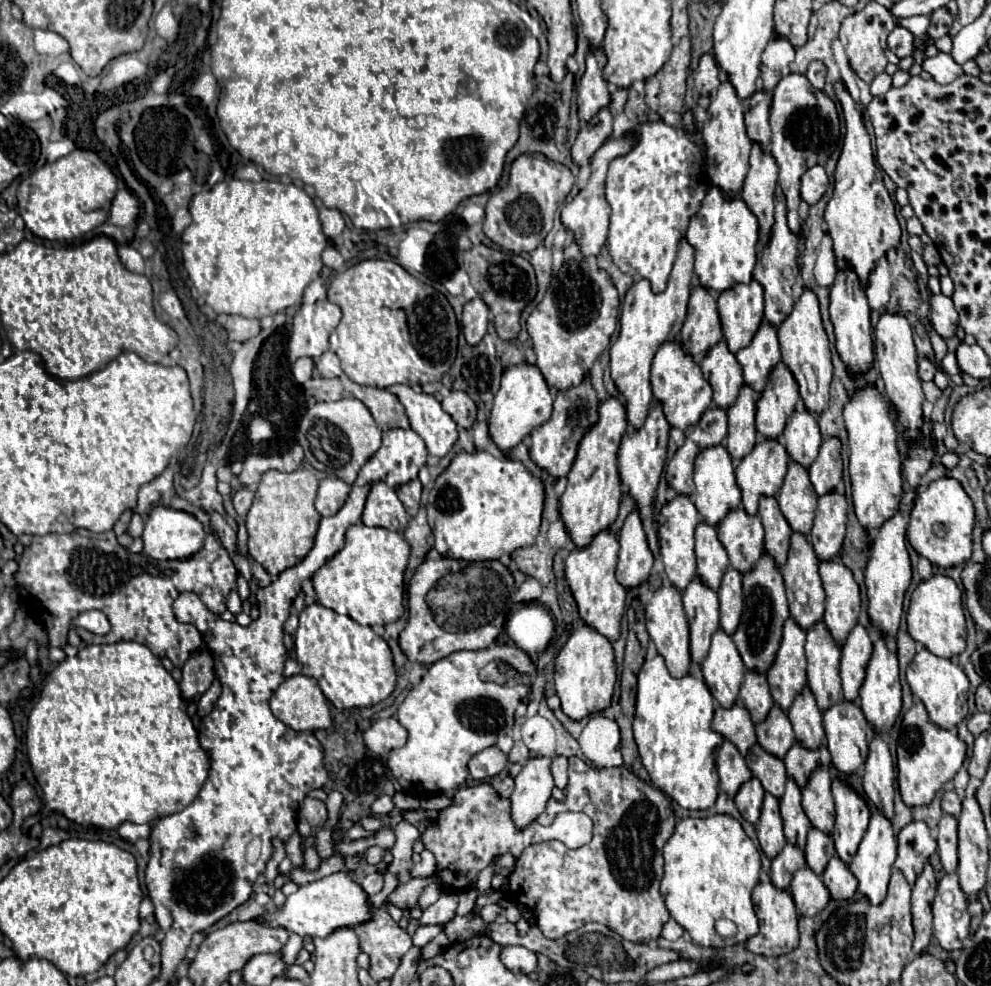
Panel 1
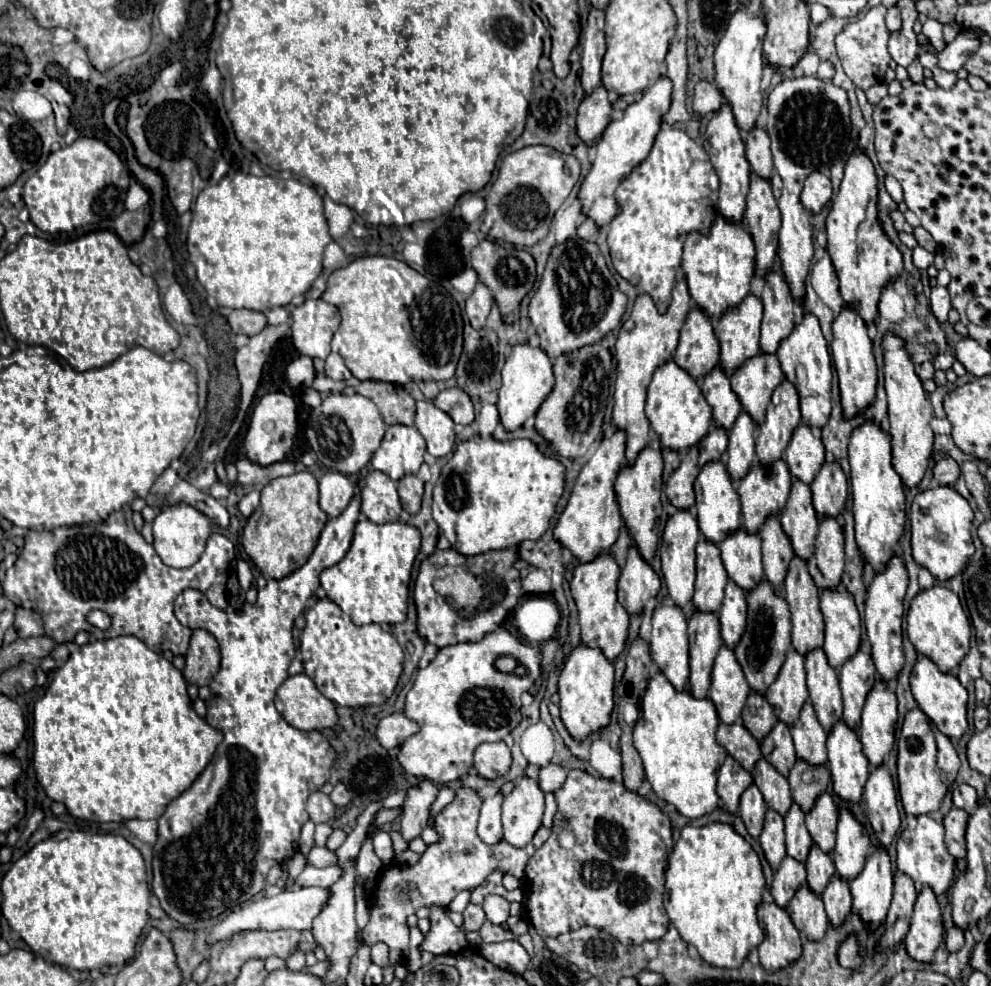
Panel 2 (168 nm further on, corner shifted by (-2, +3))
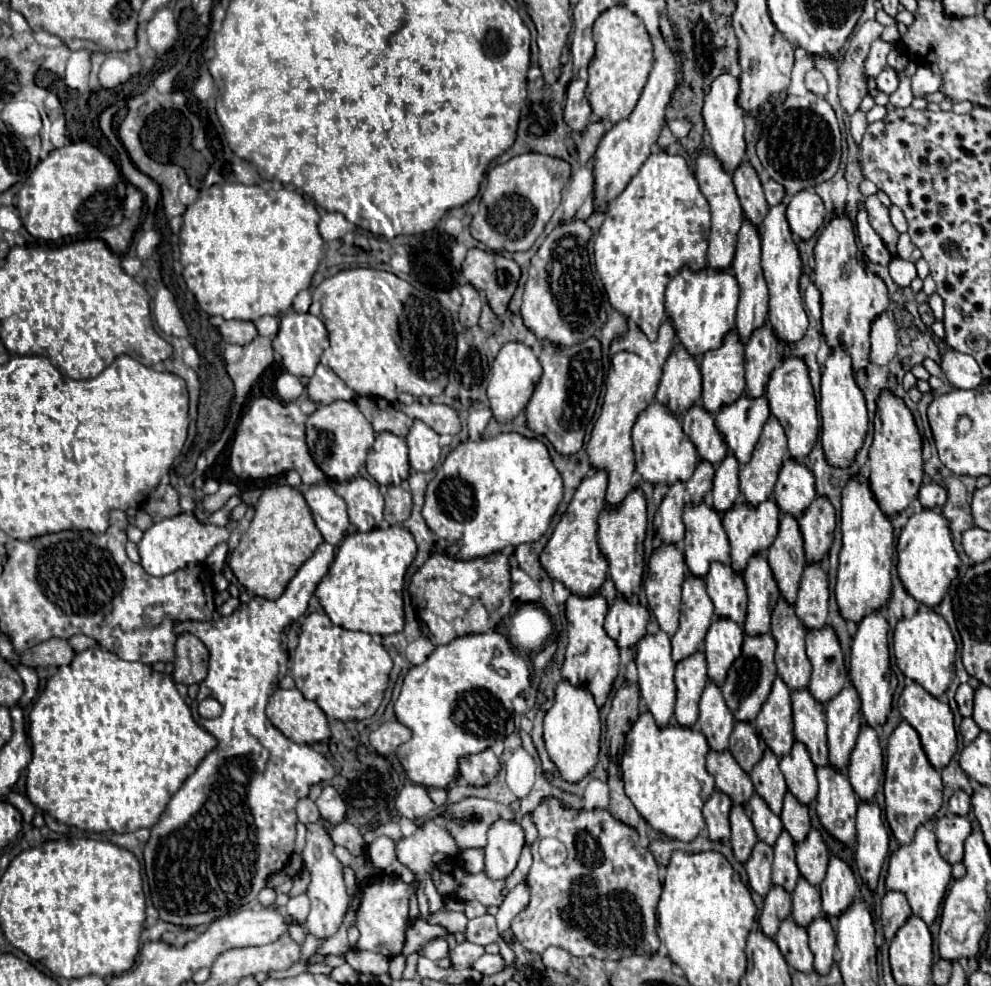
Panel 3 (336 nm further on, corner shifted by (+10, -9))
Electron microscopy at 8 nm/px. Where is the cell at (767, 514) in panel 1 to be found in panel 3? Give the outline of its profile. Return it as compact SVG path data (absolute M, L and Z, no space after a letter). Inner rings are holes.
M762 555L750 559L744 571L744 583L748 589L748 619L744 623L744 633L752 637L764 635L770 631L770 615L780 593L770 565Z

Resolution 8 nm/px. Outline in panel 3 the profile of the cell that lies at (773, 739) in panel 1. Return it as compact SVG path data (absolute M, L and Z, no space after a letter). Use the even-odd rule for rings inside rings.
M770 749L764 753L762 761L752 769L750 779L754 783L754 791L764 797L764 801L776 815L780 815L782 799L786 793L786 781L778 769L778 757Z

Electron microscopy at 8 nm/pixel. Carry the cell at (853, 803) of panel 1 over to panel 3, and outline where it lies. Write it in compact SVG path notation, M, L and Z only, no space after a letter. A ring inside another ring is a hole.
M832 857L828 863L828 873L820 885L822 895L822 913L828 919L840 917L848 905L852 905L856 895L856 879L852 869L840 861L838 857Z

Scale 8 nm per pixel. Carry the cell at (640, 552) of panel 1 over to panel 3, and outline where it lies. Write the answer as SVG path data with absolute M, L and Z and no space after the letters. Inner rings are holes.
M618 597L616 603L610 607L608 615L606 615L606 623L604 623L604 629L608 633L608 637L612 637L618 645L618 649L630 649L634 647L644 635L646 635L646 625L650 621L650 613L636 601L636 599L624 599L624 597Z

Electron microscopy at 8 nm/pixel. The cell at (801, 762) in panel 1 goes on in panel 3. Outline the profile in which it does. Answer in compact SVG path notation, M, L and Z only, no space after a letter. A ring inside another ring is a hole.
M786 793L784 797L784 809L780 813L780 819L784 823L784 829L788 829L790 837L800 843L806 839L810 831L810 817L808 817L808 807L798 803L798 799L792 793Z

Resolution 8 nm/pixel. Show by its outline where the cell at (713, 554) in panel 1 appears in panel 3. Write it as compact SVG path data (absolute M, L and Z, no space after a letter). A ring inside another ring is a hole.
M688 573L682 587L682 615L680 629L672 637L672 661L678 663L684 657L702 649L704 635L714 619L714 605L706 595L704 579Z

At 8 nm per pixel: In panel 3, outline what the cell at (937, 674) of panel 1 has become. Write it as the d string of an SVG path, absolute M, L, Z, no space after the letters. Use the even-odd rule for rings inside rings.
M910 681L902 695L900 695L900 701L898 701L898 709L902 713L902 717L918 731L920 735L920 743L922 743L922 749L930 761L930 765L934 769L944 769L952 755L956 753L956 730L954 726L954 717L952 717L952 711L948 707L948 703L932 697L930 693L926 693L918 683Z

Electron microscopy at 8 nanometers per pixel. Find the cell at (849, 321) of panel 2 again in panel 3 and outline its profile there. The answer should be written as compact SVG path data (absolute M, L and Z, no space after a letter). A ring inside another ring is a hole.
M840 345L832 349L826 361L826 369L822 373L822 391L820 391L820 417L822 417L822 447L824 455L828 457L828 465L840 465L846 469L854 463L856 453L860 451L866 431L868 431L868 413L864 395L856 385L850 355Z

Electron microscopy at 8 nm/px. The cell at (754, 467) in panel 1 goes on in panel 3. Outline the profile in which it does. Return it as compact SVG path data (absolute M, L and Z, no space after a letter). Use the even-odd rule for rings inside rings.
M764 501L758 507L750 507L746 503L734 505L730 511L726 511L722 515L722 525L724 525L724 531L726 531L730 547L732 547L730 565L732 565L732 569L736 569L736 573L742 573L746 569L750 557L764 553L772 545L772 541L776 539L776 533L778 533L778 517L780 517L780 511L774 501Z

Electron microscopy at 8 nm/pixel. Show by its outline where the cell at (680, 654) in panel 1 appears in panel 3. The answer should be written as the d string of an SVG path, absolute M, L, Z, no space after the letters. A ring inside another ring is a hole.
M658 631L654 635L646 635L640 639L636 647L636 667L638 667L638 687L640 697L646 705L646 709L652 713L654 721L664 727L670 723L674 715L674 703L676 703L676 685L674 685L674 661L670 657L670 637L664 631Z

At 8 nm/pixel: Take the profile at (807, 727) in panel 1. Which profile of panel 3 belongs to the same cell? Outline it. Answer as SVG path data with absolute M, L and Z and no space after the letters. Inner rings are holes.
M794 743L792 751L780 759L780 771L786 779L788 791L796 793L804 805L810 805L810 801L818 793L818 781L816 781L816 767L810 761L808 749L802 743Z

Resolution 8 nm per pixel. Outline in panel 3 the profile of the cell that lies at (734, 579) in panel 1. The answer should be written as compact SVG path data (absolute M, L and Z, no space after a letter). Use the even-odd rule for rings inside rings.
M716 619L710 625L704 639L704 657L710 681L716 681L716 685L724 683L724 677L732 661L740 655L742 641L744 641L742 629L730 619Z

